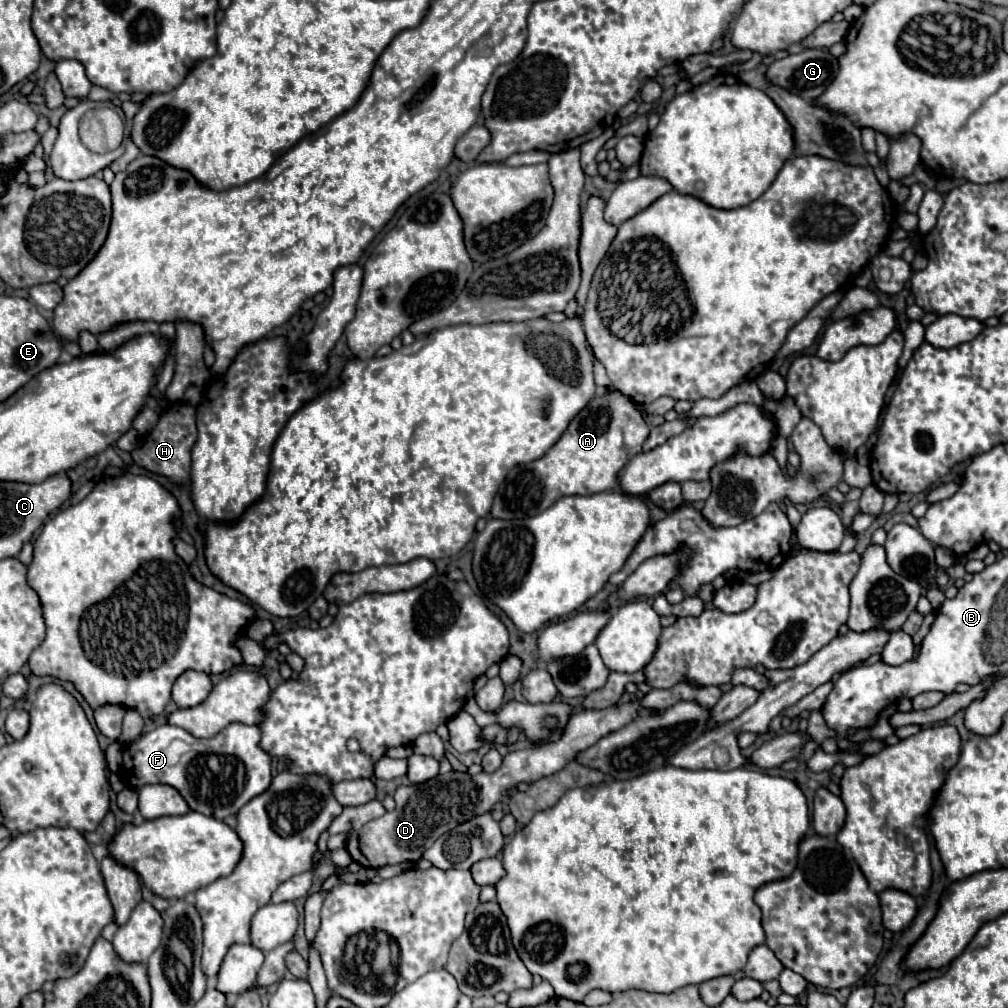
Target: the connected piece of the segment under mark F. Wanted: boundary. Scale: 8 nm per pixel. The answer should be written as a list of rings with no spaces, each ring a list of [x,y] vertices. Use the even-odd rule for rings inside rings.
[[[165,723],[123,749],[121,781],[133,789],[147,783],[167,783],[179,789],[193,811],[225,819],[261,795],[271,783],[271,757],[259,749],[259,735],[257,727],[231,723],[211,739],[197,739],[181,727]],[[205,765],[213,777],[205,777]]]

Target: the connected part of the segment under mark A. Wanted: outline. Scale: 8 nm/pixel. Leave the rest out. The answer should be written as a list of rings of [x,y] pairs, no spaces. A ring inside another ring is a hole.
[[[613,391],[605,397],[591,399],[545,457],[531,465],[517,465],[507,473],[495,495],[491,515],[503,519],[533,517],[563,495],[591,495],[619,489],[621,469],[641,451],[647,435],[649,425],[629,397]]]

